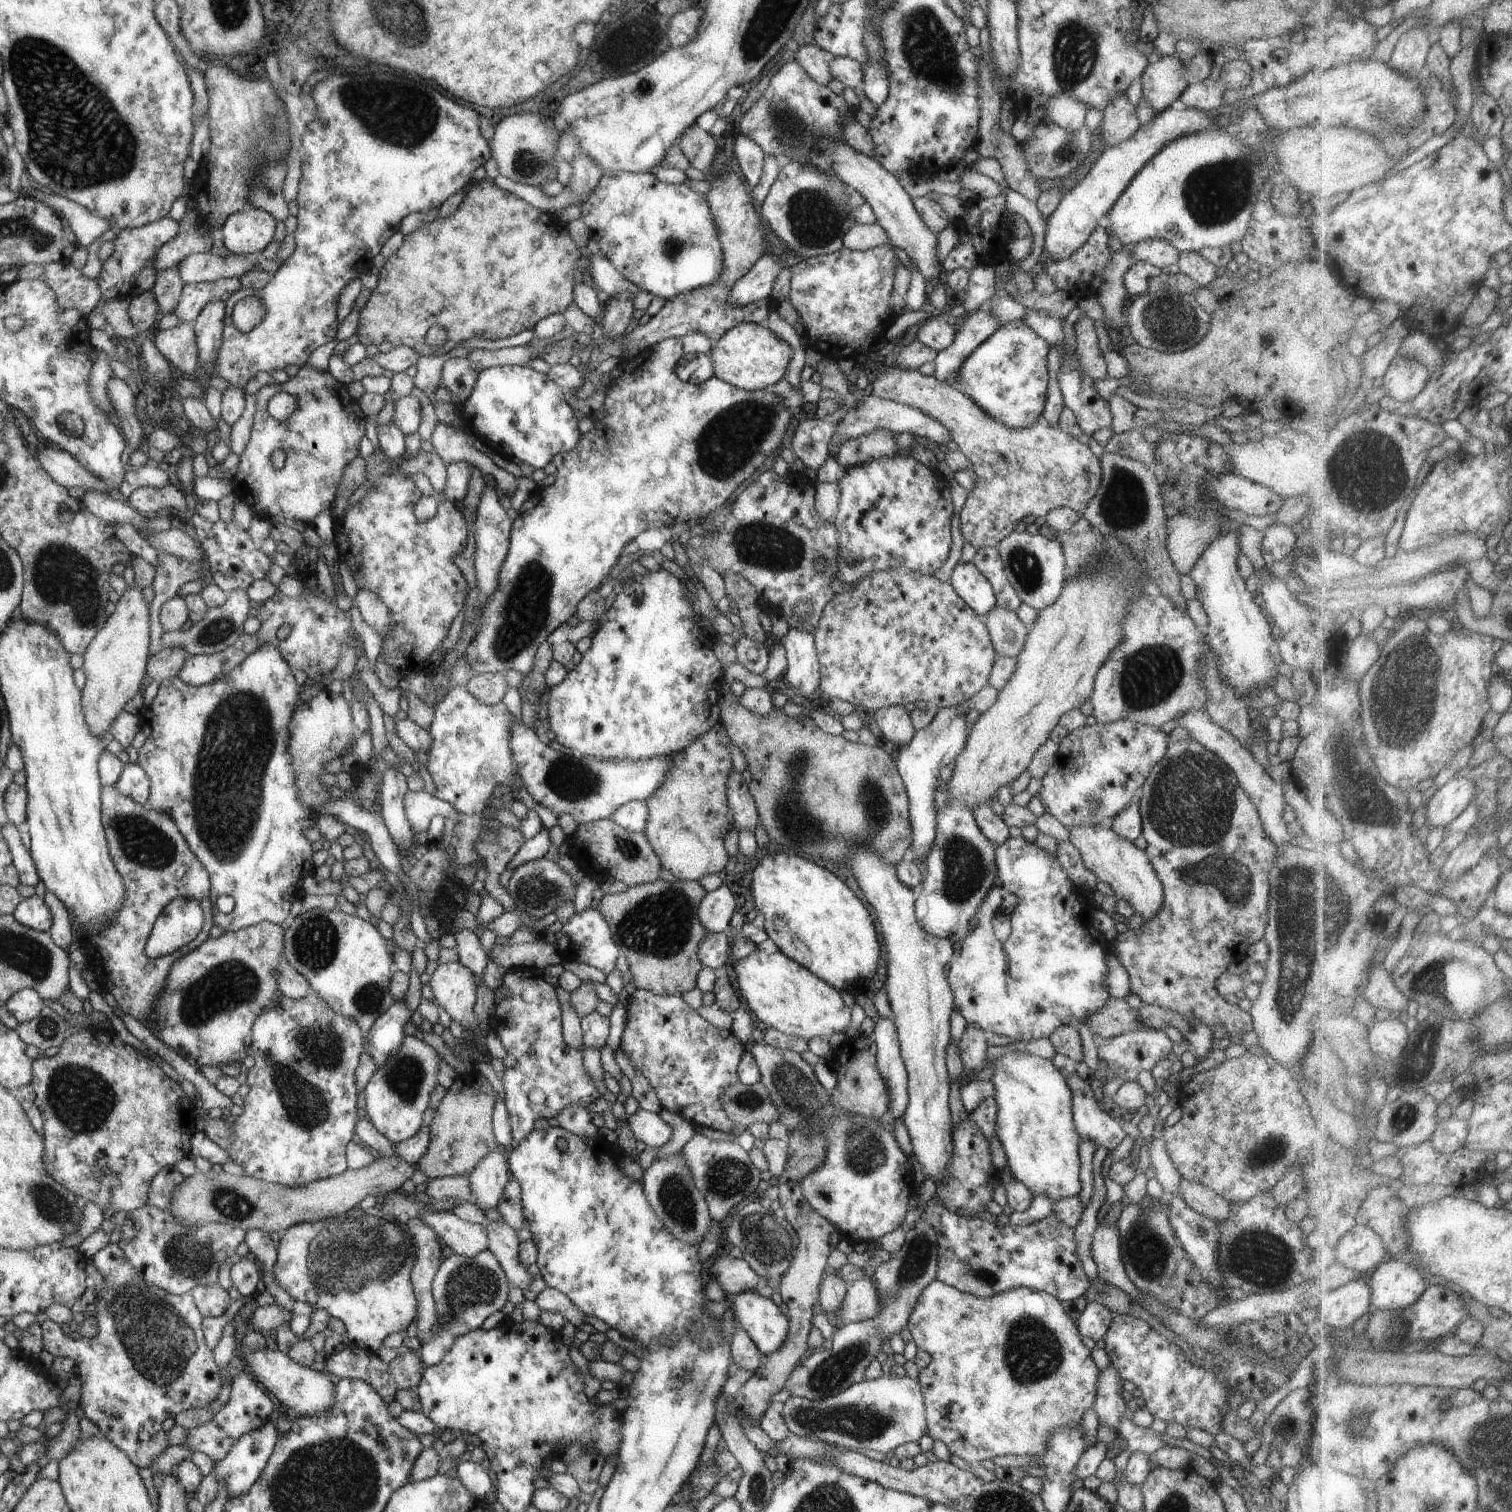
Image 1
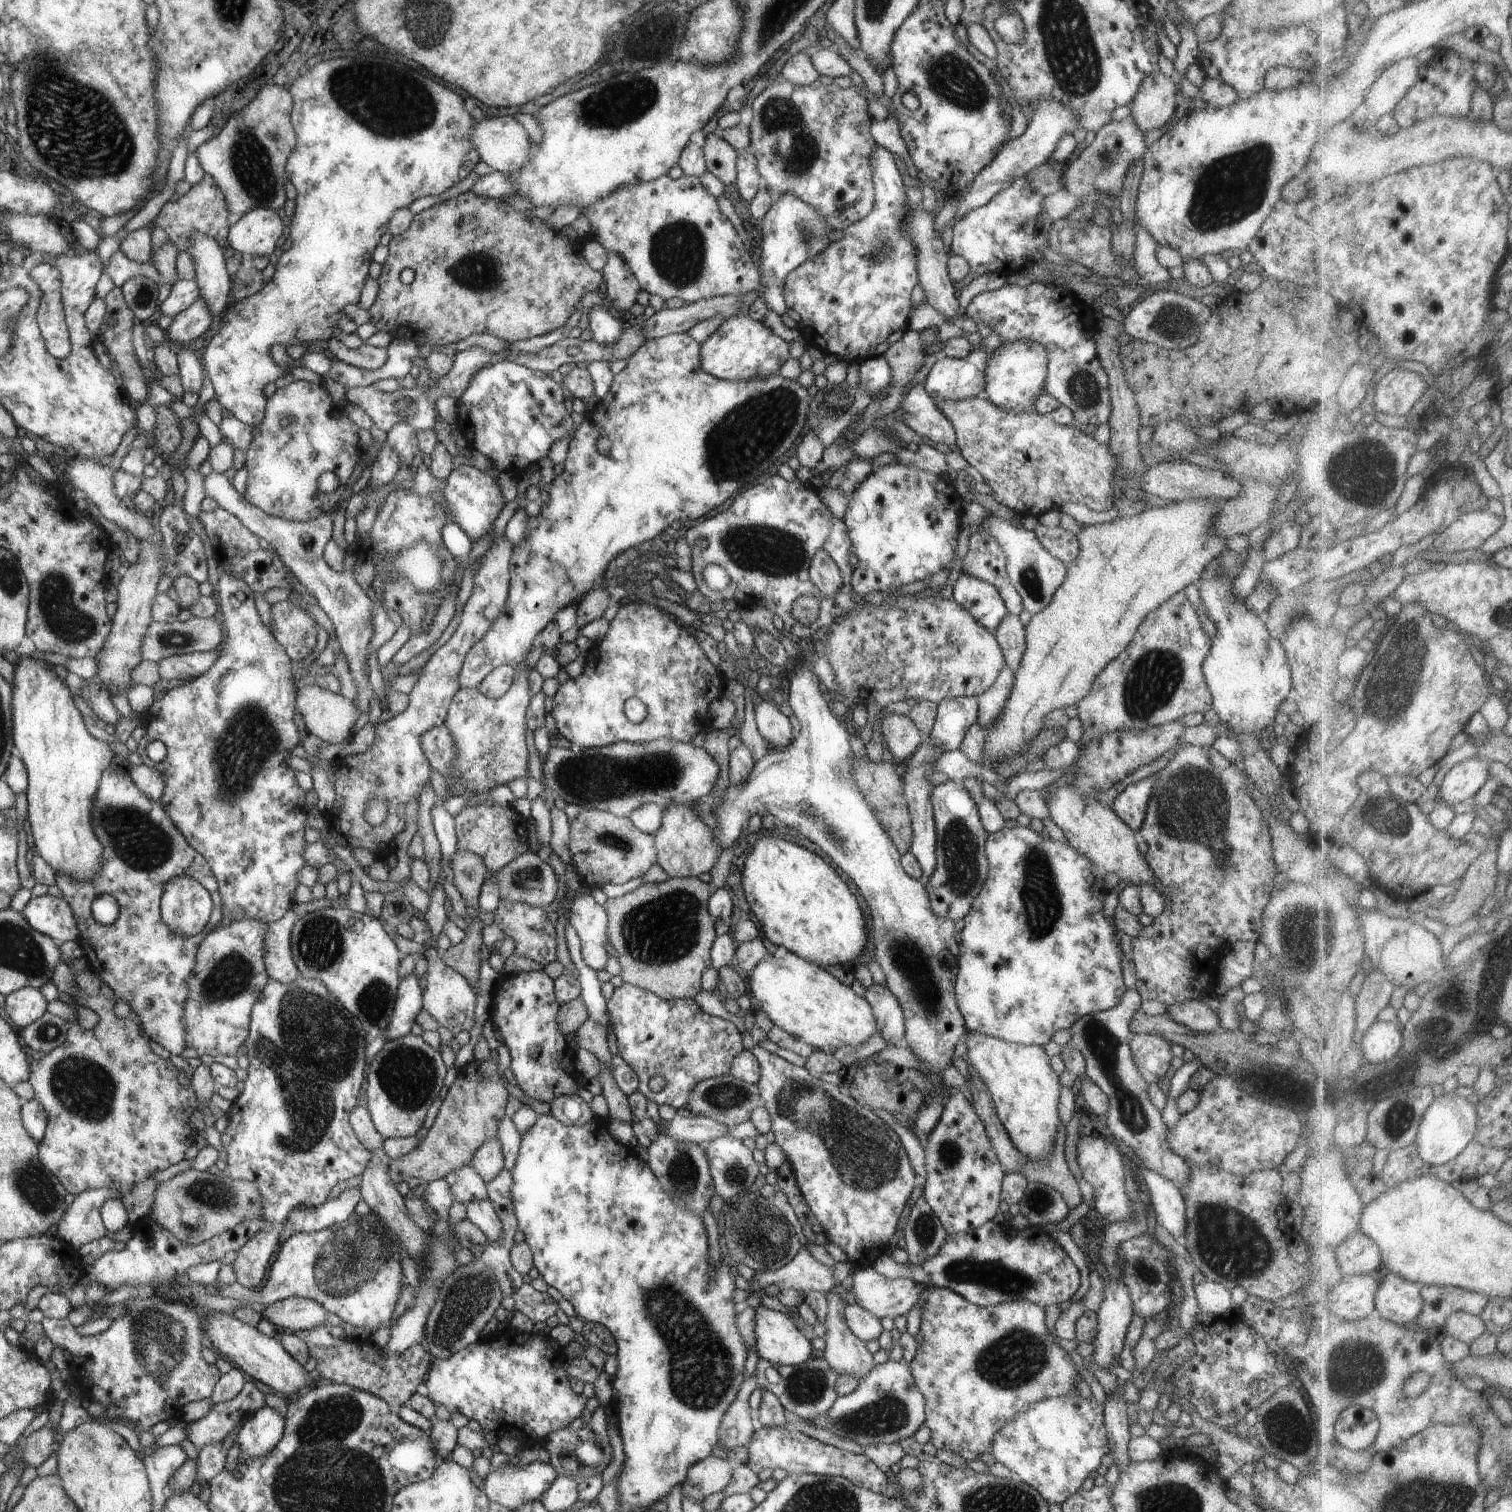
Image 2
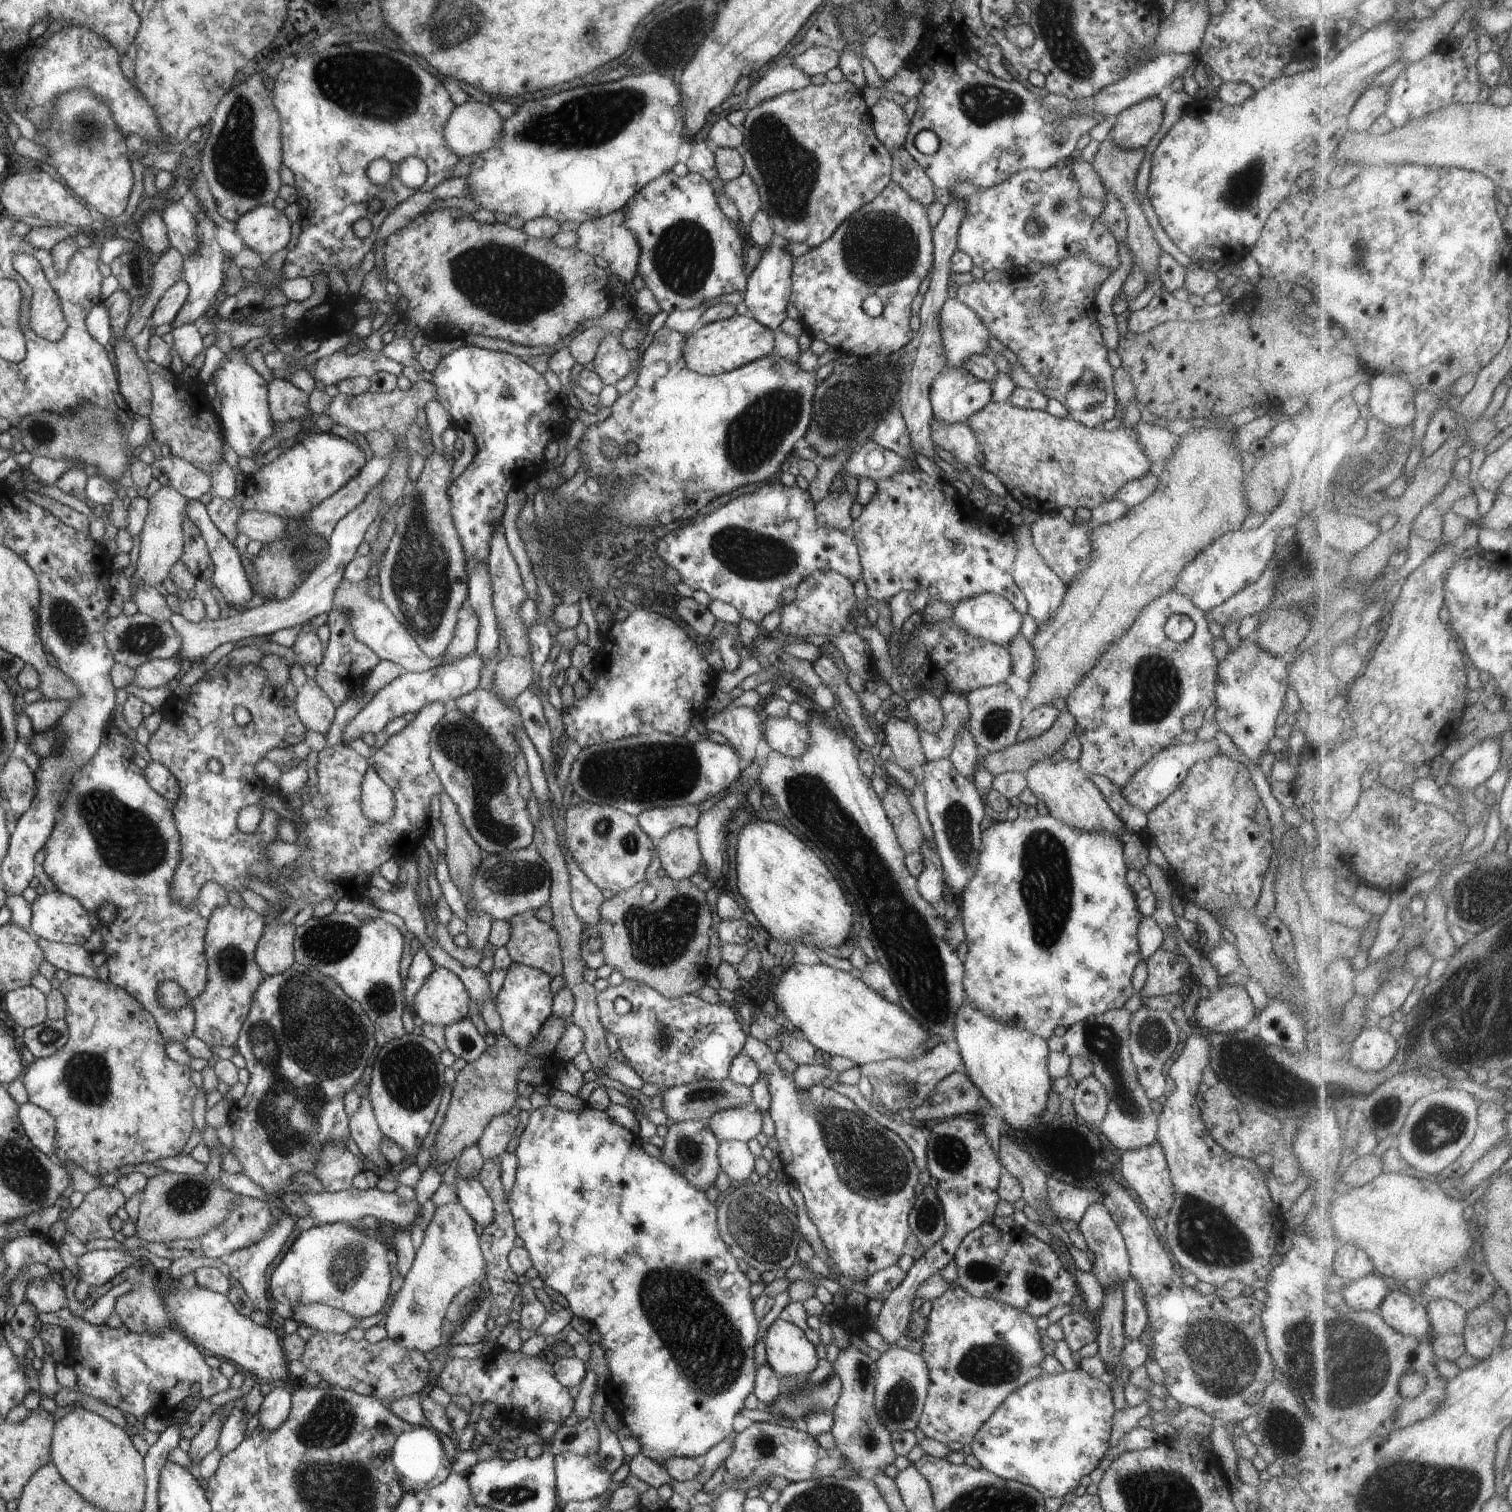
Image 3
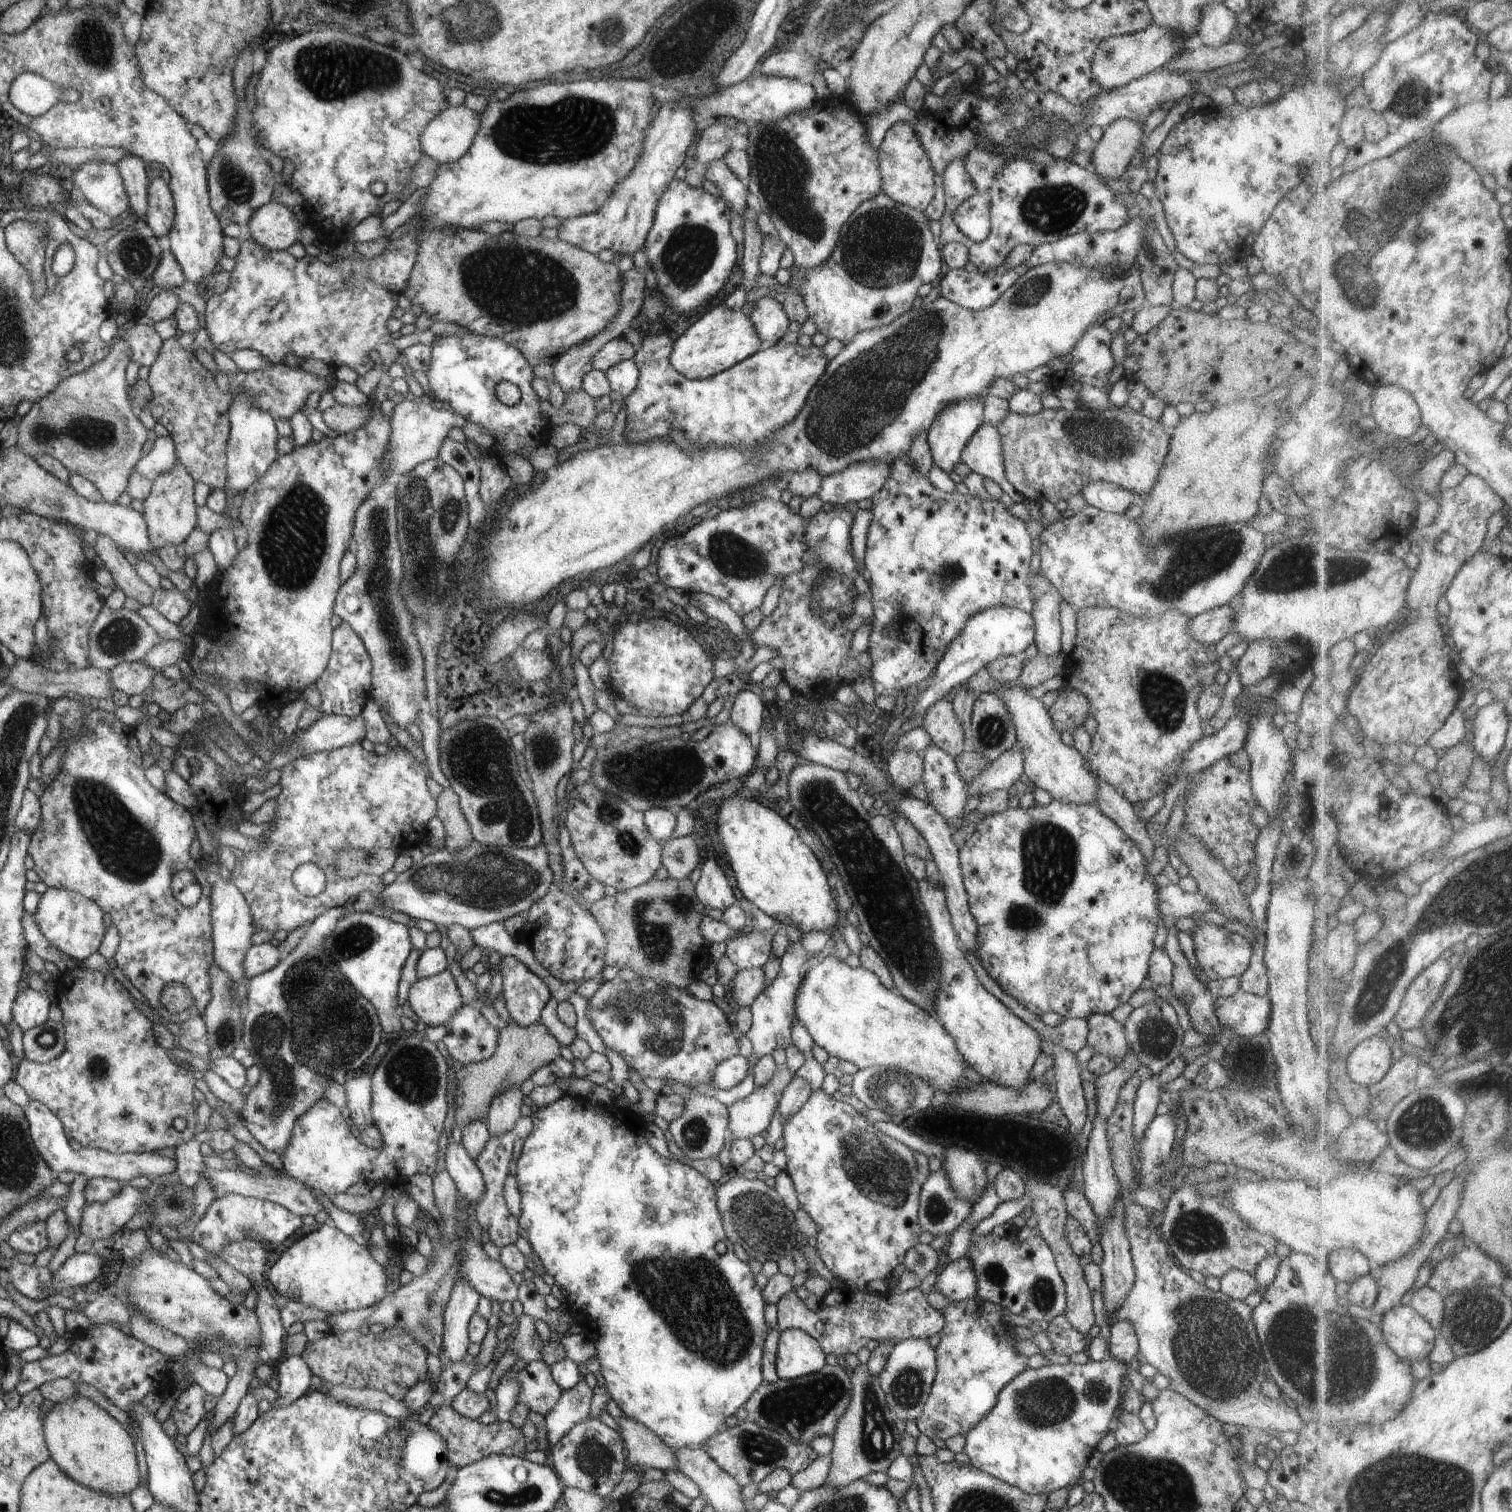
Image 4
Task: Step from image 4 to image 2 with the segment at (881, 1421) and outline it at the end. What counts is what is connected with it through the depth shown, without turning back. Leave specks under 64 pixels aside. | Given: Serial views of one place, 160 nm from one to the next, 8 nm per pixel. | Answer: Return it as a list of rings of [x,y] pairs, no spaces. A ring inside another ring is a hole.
[[[827,1293],[825,1319],[825,1350],[821,1355],[840,1375],[852,1375],[862,1380],[874,1367],[872,1353],[866,1343],[854,1336],[845,1319],[846,1302],[842,1295]]]

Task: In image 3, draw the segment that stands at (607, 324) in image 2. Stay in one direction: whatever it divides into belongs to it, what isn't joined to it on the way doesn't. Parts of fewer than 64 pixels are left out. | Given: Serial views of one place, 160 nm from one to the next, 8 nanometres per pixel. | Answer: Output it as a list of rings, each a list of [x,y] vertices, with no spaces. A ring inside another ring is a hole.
[[[612,330],[603,336],[593,356],[594,372],[599,374],[604,385],[614,385],[620,378],[627,377],[632,370],[628,349],[622,344],[620,330]]]

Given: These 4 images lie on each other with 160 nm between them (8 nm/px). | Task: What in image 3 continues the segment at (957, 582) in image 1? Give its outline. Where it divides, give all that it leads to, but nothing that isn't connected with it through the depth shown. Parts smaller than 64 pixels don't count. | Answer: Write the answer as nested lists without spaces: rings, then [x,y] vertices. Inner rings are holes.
[[[986,591],[961,600],[952,618],[969,635],[1008,646],[1020,633],[1023,615],[1003,596]]]

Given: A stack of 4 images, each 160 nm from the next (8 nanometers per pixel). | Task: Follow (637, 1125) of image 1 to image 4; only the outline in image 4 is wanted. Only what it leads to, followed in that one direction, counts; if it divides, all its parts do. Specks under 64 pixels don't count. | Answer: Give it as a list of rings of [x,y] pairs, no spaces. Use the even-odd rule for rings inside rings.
[[[778,1067],[765,1087],[755,1088],[746,1098],[728,1105],[729,1134],[736,1139],[749,1139],[762,1134],[772,1120],[780,1094],[794,1075],[788,1067]]]

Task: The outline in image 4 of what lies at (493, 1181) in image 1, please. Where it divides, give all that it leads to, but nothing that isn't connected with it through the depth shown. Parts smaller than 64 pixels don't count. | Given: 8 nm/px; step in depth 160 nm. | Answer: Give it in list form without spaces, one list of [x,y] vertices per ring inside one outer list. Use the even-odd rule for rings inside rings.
[[[508,1087],[504,1093],[494,1098],[484,1116],[489,1136],[497,1137],[513,1131],[514,1124],[522,1117],[522,1098],[524,1095],[520,1087]]]

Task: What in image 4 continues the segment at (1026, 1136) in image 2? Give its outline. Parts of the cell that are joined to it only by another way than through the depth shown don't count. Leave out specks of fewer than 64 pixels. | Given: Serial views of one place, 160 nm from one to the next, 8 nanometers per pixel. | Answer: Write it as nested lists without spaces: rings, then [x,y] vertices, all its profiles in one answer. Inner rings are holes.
[[[927,878],[918,884],[919,897],[930,921],[934,950],[941,960],[941,987],[934,1014],[954,1039],[966,1065],[992,1083],[1021,1092],[1033,1078],[1031,1073],[1043,1051],[1040,1035],[979,981],[978,967],[965,950],[960,950],[959,936],[951,923],[943,887]]]

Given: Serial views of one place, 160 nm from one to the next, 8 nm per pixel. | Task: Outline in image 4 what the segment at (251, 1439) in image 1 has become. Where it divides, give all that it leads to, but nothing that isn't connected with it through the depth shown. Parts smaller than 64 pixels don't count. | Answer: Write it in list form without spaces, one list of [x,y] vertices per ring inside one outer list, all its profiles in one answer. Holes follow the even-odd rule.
[[[288,1357],[275,1367],[275,1376],[278,1378],[278,1398],[272,1403],[274,1407],[290,1406],[298,1397],[310,1390],[312,1371],[300,1357]]]

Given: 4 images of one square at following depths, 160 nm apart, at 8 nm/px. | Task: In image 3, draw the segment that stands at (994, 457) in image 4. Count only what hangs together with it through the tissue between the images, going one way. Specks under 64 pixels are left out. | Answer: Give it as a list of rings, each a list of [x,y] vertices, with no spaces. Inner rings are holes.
[[[931,420],[931,439],[934,445],[948,450],[962,464],[983,465],[983,454],[976,435],[964,423],[948,424]]]

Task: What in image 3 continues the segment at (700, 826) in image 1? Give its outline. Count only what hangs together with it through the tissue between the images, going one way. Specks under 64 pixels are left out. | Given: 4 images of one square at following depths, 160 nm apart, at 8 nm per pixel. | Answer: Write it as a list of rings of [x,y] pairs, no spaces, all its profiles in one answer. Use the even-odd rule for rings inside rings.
[[[696,827],[672,829],[655,844],[659,849],[661,866],[672,880],[688,879],[703,870]]]

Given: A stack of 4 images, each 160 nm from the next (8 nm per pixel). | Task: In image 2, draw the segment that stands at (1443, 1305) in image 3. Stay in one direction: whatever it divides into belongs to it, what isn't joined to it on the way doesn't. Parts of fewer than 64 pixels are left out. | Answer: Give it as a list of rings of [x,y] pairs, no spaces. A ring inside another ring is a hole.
[[[1460,1311],[1449,1318],[1443,1335],[1452,1335],[1454,1338],[1472,1344],[1488,1330],[1487,1322],[1482,1315]]]

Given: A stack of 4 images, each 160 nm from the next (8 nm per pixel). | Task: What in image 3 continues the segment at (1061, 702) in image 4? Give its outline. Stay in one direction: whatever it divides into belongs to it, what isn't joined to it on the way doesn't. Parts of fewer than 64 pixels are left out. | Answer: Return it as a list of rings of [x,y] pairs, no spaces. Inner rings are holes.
[[[1062,710],[1055,723],[1040,736],[1035,736],[1030,740],[1016,741],[1013,745],[1001,751],[984,752],[983,765],[994,776],[1009,772],[1025,773],[1032,768],[1032,765],[1035,765],[1042,759],[1052,757],[1055,752],[1058,752],[1064,742],[1066,742],[1066,739],[1072,736],[1076,724],[1076,719],[1068,711]]]

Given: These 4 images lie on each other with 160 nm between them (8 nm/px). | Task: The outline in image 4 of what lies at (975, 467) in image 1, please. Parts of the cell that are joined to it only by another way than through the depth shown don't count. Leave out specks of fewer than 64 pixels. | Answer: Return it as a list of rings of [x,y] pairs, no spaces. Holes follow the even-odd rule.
[[[1066,406],[1062,409],[1042,409],[1033,415],[1011,412],[996,427],[998,429],[1007,481],[1015,491],[1038,506],[1043,502],[1056,504],[1079,493],[1087,483],[1102,481],[1116,483],[1141,497],[1148,496],[1154,488],[1160,467],[1166,458],[1170,436],[1161,422],[1152,420],[1141,411],[1108,407],[1101,413],[1082,409],[1080,406]]]

